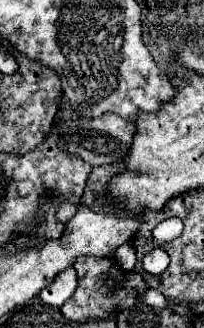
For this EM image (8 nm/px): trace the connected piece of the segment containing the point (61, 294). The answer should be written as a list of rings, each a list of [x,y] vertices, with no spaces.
[[[66,268],[64,272],[60,272],[54,280],[54,284],[50,284],[39,293],[40,301],[49,306],[62,306],[78,288],[78,278],[74,268]]]

